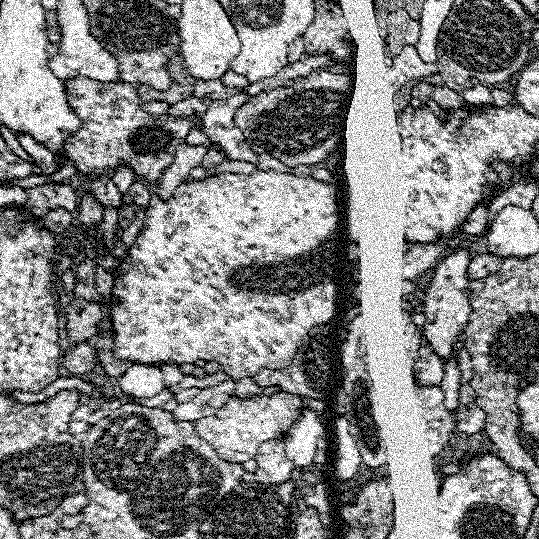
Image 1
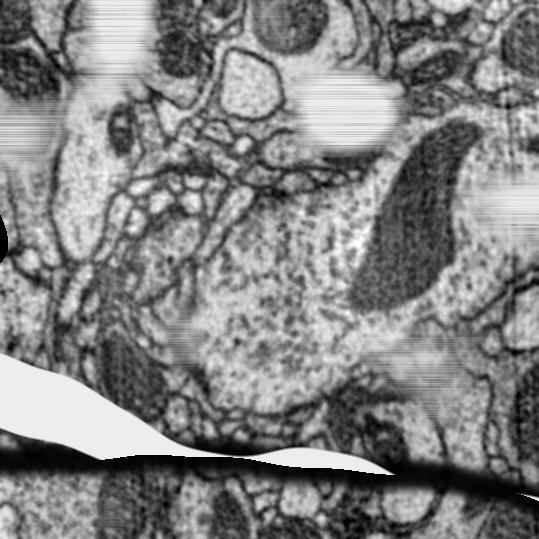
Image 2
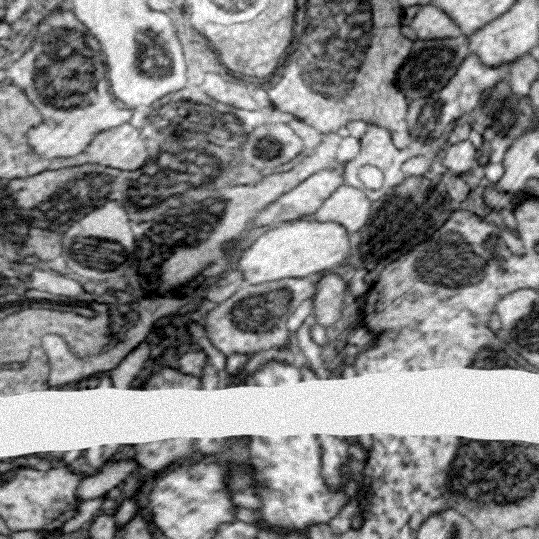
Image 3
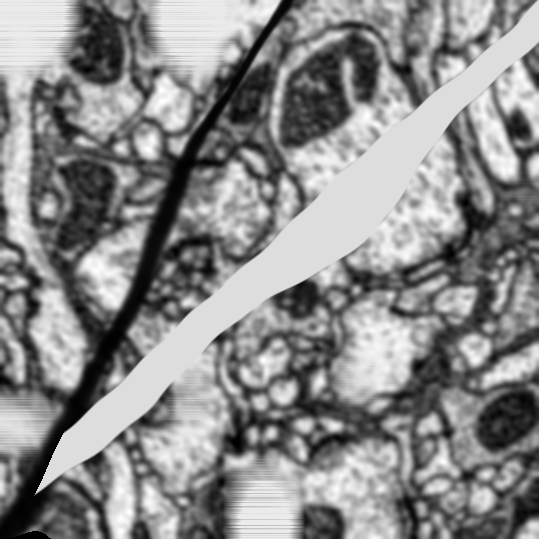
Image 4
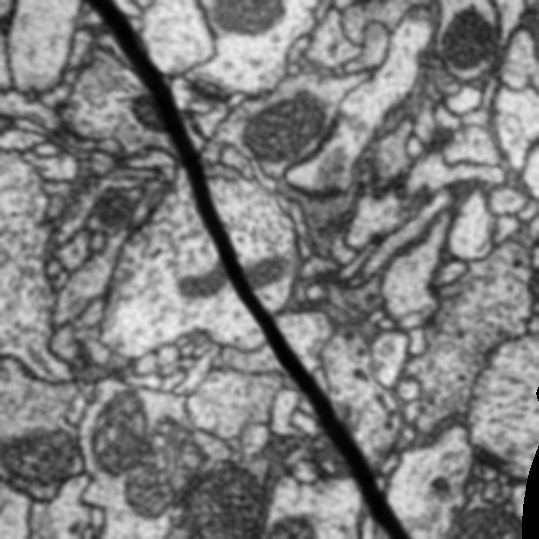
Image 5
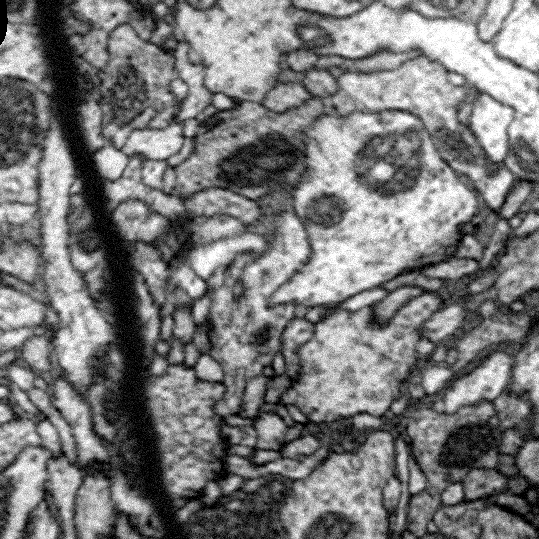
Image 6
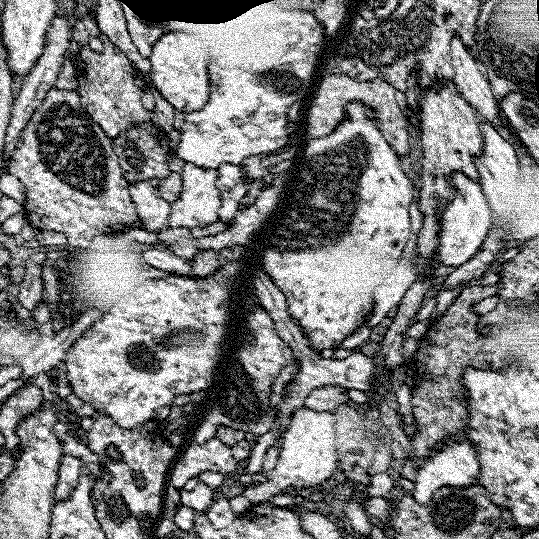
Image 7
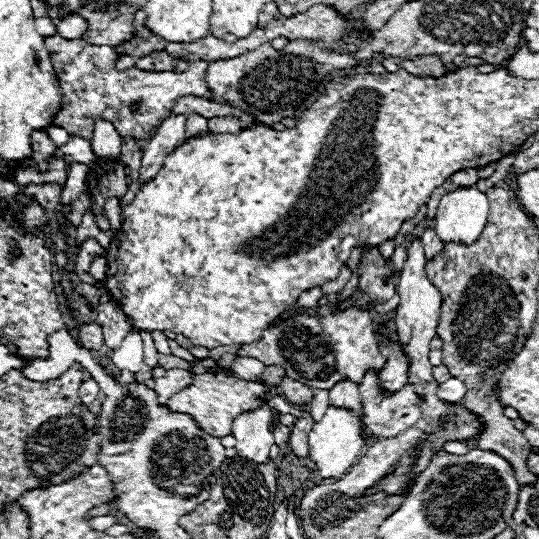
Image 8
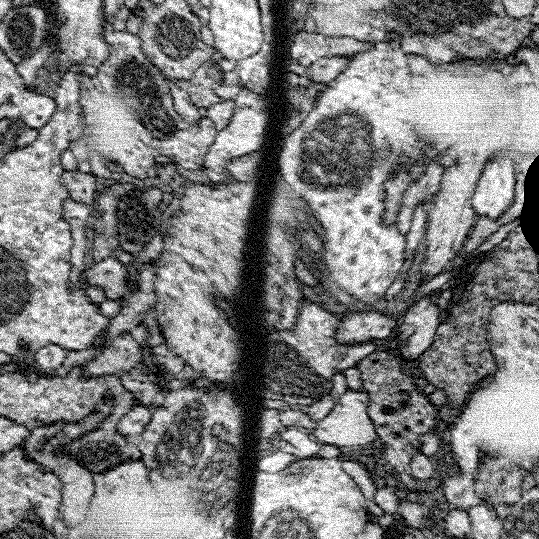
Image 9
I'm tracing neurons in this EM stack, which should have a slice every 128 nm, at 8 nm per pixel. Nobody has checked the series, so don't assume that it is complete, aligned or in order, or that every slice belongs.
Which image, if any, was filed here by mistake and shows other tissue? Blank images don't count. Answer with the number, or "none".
3

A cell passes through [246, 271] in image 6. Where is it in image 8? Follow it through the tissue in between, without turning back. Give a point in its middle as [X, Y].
[318, 352]

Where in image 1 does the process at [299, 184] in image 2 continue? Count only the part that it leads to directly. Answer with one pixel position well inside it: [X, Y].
[241, 167]

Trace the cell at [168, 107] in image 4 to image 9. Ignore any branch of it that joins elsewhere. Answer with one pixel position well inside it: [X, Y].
[189, 111]

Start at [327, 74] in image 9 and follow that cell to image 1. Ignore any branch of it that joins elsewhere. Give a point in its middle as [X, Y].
[401, 29]

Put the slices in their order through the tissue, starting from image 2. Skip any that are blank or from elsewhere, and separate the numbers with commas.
2, 8, 1, 5, 9, 7, 4, 6

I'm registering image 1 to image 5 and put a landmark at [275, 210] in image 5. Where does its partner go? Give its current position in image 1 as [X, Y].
[311, 198]

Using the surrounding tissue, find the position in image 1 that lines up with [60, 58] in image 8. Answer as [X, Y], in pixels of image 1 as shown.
[82, 92]

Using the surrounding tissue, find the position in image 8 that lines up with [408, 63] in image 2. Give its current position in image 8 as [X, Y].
[331, 16]

